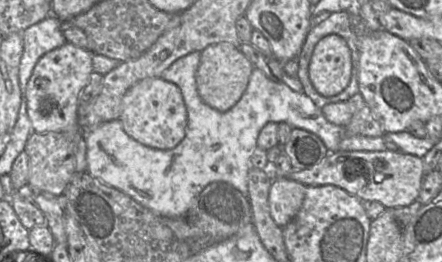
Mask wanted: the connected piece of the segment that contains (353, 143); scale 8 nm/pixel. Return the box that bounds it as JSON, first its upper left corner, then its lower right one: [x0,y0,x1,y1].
[87,51,384,217]

